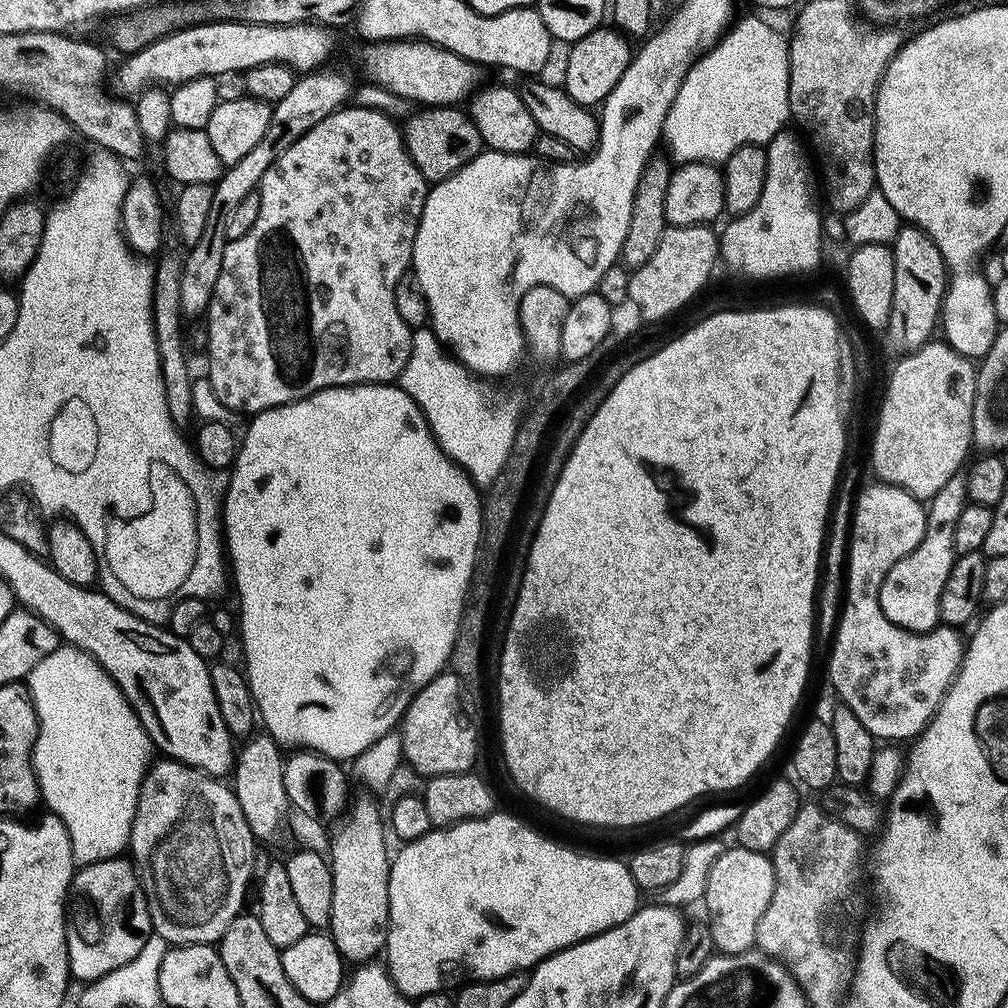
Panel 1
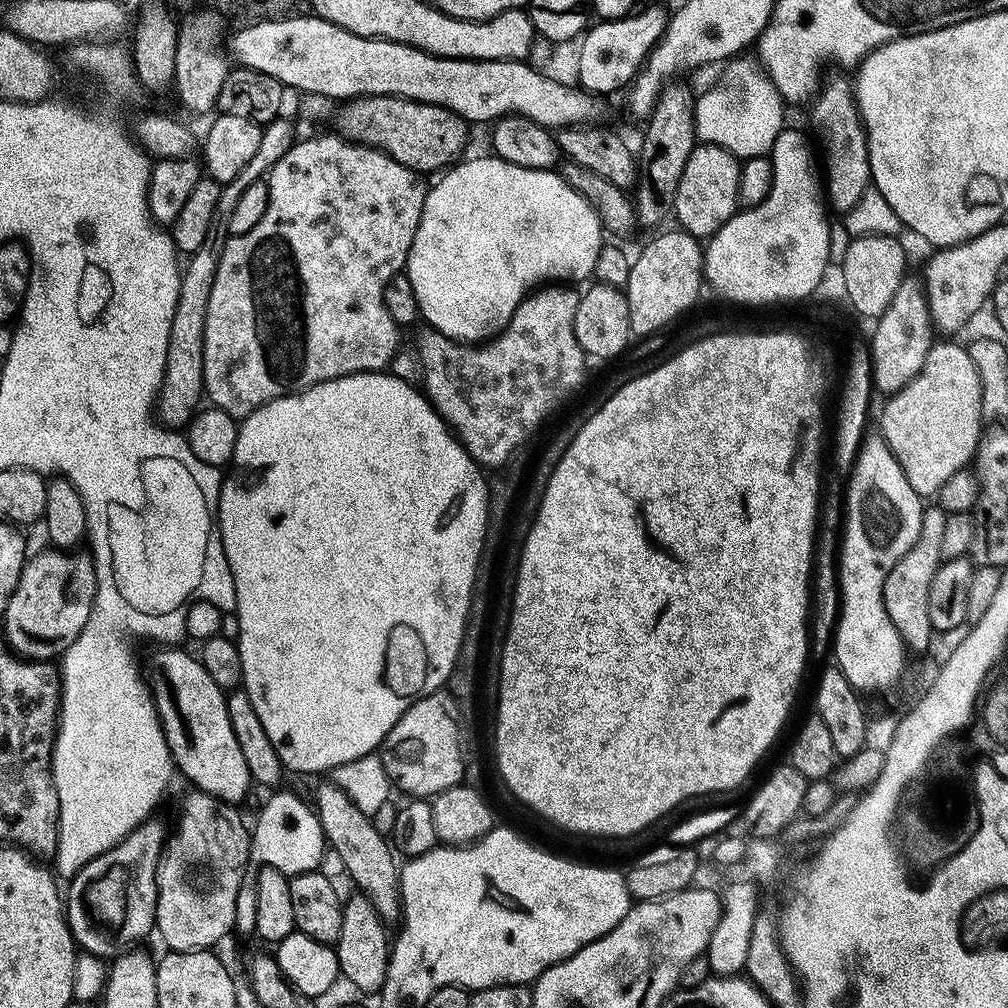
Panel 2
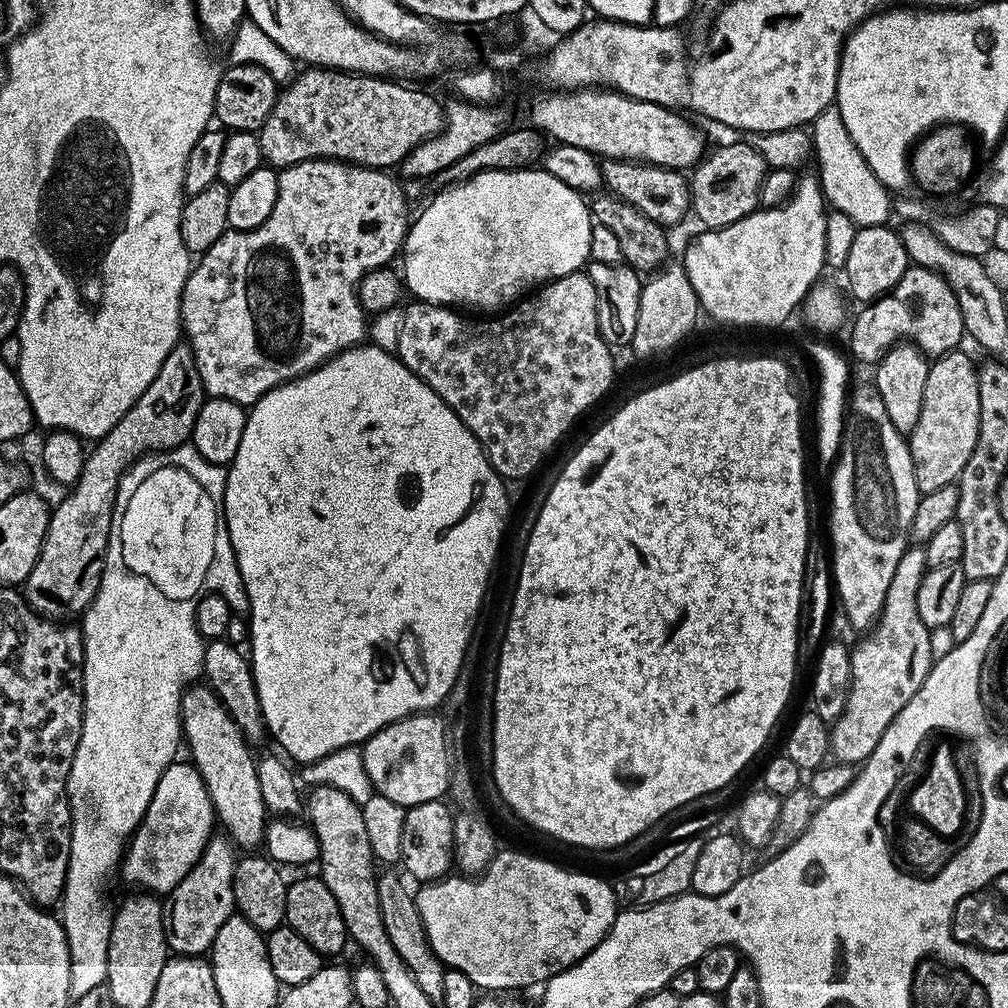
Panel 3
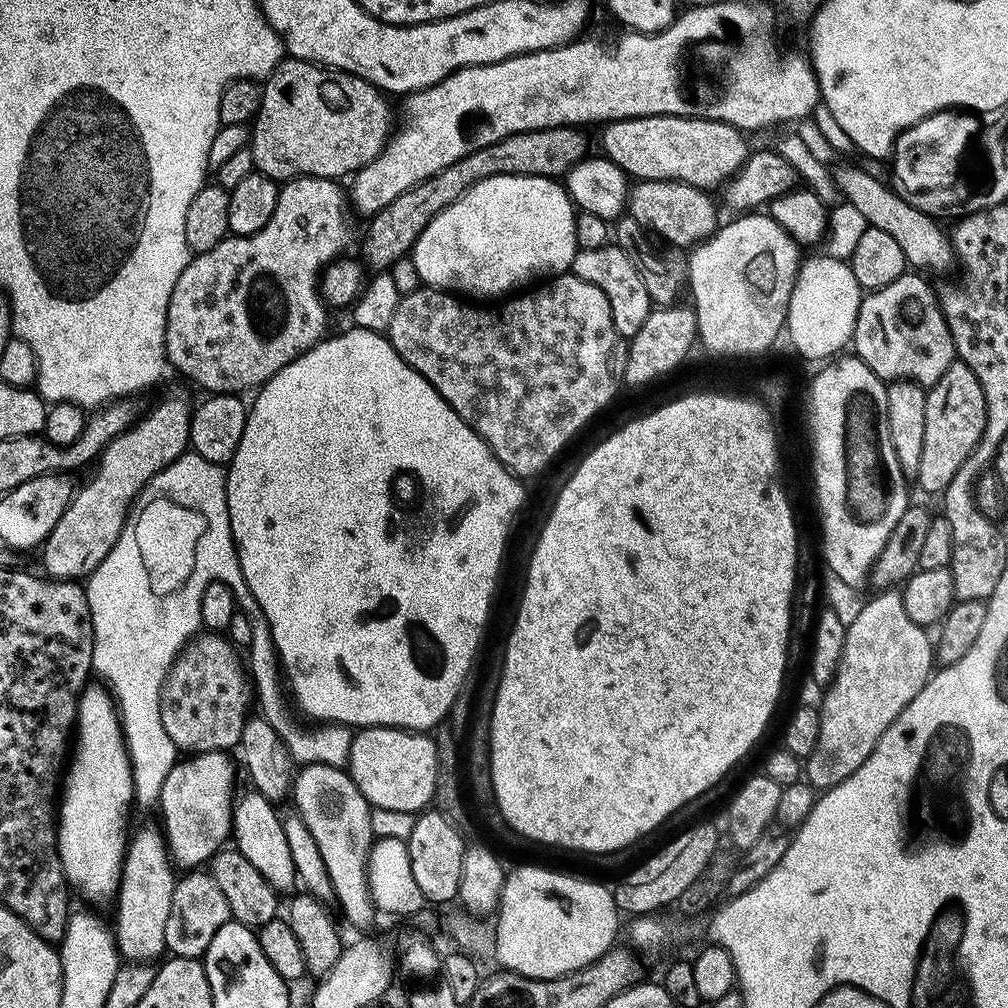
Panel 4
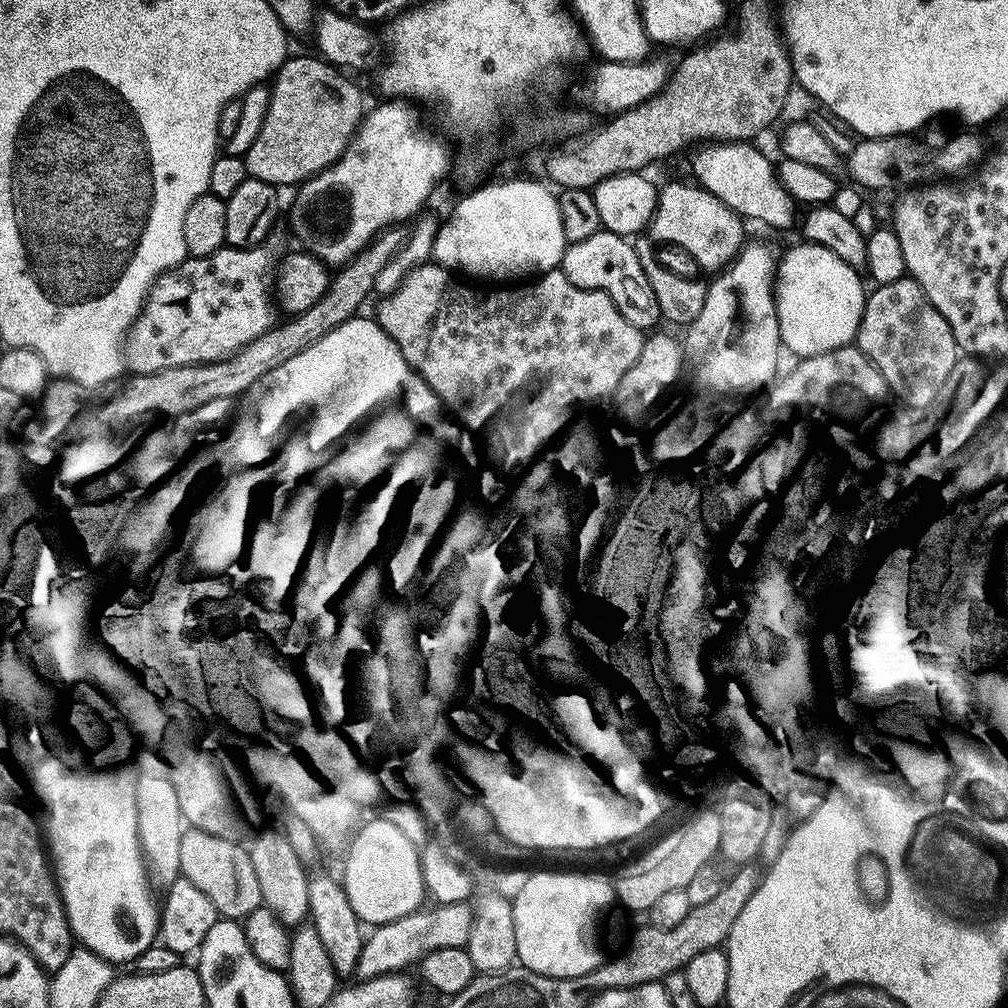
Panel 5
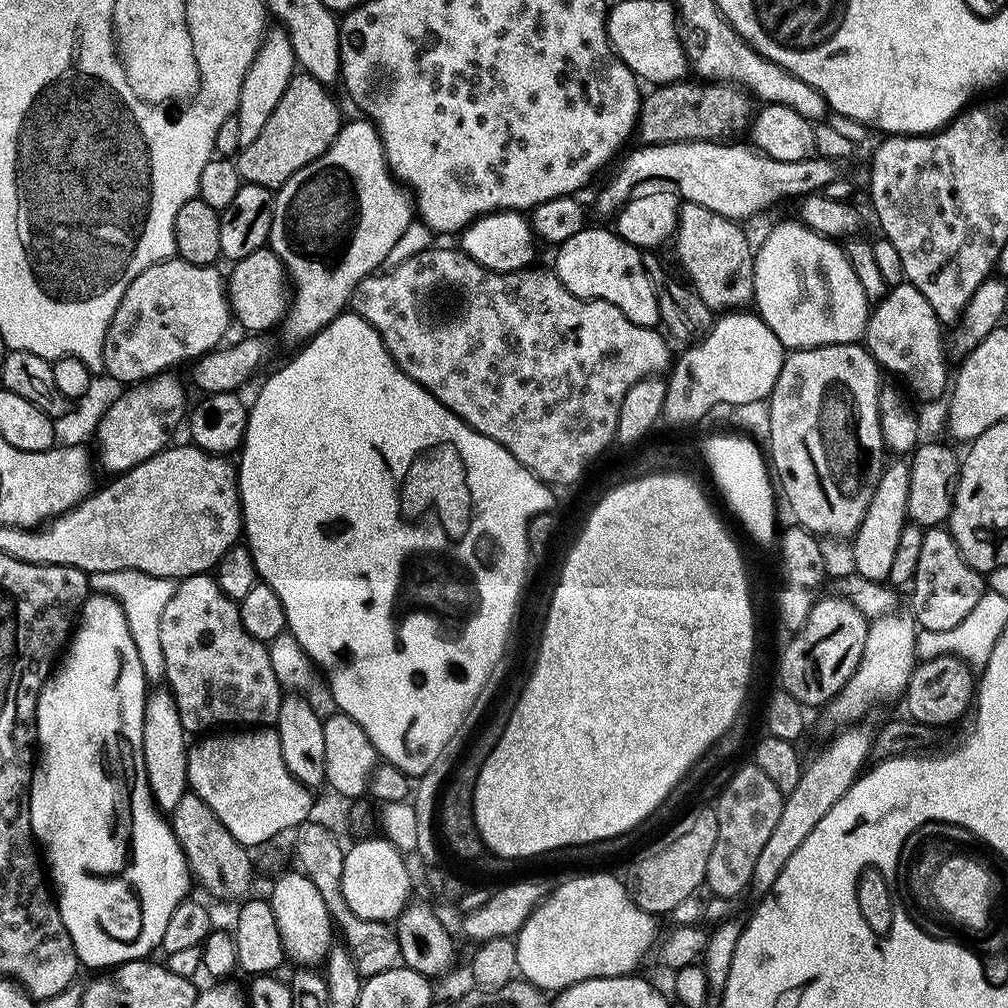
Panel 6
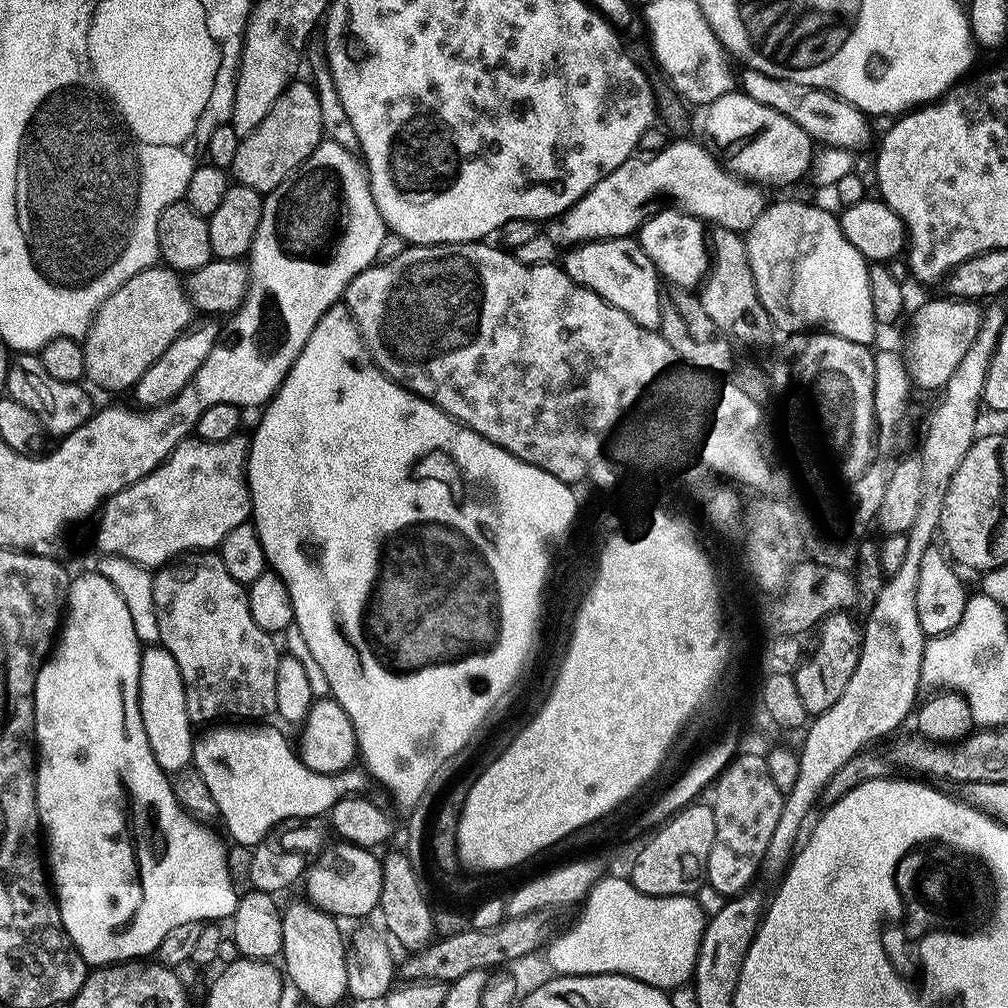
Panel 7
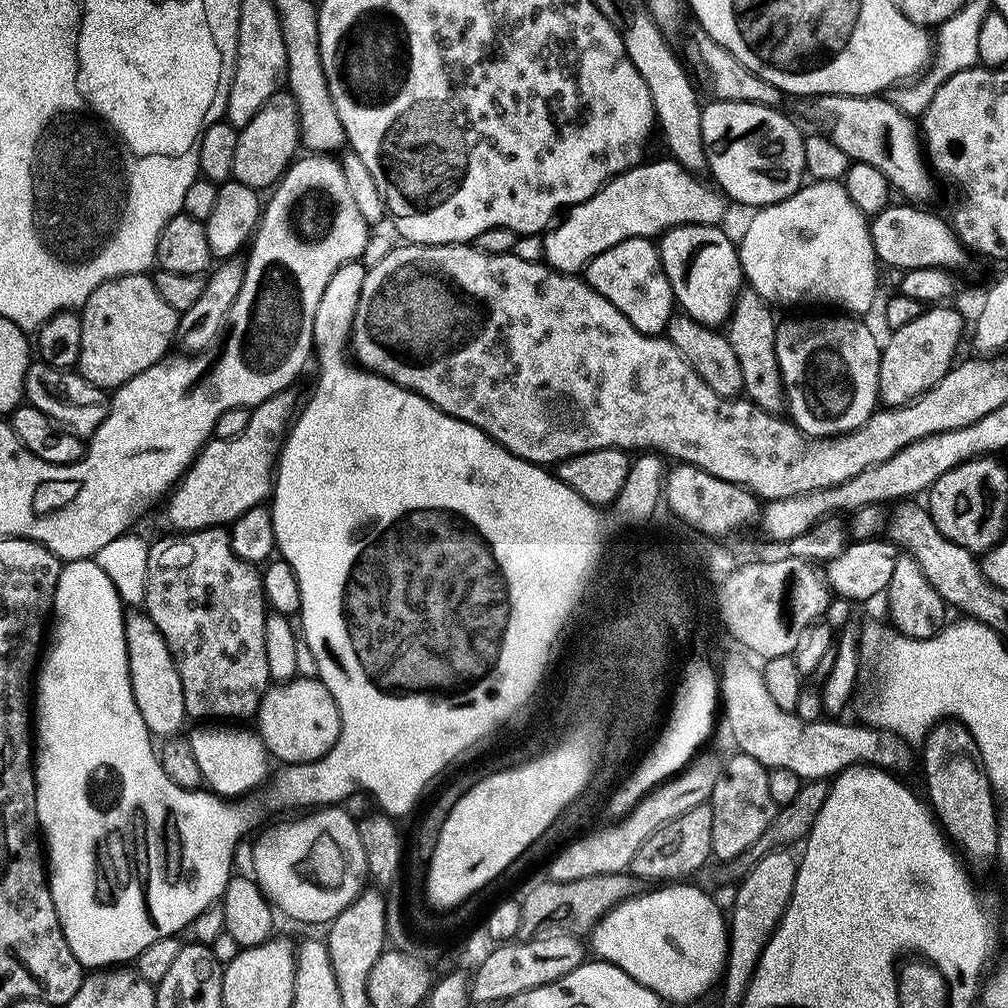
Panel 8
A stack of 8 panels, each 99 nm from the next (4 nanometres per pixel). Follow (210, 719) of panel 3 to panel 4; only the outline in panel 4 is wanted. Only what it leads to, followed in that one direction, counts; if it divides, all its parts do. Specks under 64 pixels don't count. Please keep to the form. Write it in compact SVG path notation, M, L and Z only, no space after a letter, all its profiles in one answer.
M248 790L244 797L235 801L234 807L230 812L230 833L236 839L234 844L235 851L242 854L242 858L246 858L246 862L250 862L250 866L254 866L254 870L261 878L267 880L269 884L279 885L279 880L297 879L294 859L291 858L290 846L286 842L286 834L283 832L283 819L281 813L276 813L277 805L272 800L264 797L262 793L255 790Z

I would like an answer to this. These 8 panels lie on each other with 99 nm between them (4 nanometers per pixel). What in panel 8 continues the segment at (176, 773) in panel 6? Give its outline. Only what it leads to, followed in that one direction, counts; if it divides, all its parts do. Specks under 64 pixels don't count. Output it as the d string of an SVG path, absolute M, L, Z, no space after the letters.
M133 611L125 615L124 633L127 642L128 672L131 675L131 688L134 690L135 704L148 731L155 737L172 738L187 721L185 695L182 694L182 682L178 676L176 663L166 646L165 639L157 630L147 613Z

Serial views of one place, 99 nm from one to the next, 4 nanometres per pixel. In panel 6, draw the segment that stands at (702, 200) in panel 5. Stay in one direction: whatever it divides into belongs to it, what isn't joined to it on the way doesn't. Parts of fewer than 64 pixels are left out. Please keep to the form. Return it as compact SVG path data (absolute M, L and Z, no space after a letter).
M681 203L674 245L684 263L683 275L698 298L716 314L743 309L754 300L754 244L740 228L737 221L722 218L722 214L706 210L706 206Z

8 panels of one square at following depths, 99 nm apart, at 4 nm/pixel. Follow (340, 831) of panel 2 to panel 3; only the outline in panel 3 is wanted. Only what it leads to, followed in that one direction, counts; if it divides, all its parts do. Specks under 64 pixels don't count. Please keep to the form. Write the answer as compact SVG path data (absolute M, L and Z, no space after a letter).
M381 871L376 881L378 886L378 910L382 910L382 926L386 926L386 934L393 944L394 950L402 954L402 962L414 974L414 982L422 986L422 990L437 1002L442 998L442 978L446 965L434 954L428 941L428 935L422 922L422 914L416 905L413 889L408 889L392 872Z

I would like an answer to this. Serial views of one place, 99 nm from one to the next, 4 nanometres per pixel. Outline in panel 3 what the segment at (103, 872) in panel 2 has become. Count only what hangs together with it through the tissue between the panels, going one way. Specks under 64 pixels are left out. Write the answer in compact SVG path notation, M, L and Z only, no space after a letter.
M173 761L160 775L154 798L150 798L146 814L130 837L118 868L119 875L124 875L126 883L137 884L140 887L137 889L171 894L204 853L204 847L214 835L212 824L216 823L212 799L200 772L189 761Z

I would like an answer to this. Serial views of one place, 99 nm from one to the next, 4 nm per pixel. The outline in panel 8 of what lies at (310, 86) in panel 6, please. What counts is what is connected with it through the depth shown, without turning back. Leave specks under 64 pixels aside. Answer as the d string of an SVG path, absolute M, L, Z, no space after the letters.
M281 90L266 98L262 110L258 110L258 114L254 114L254 118L250 118L250 122L239 129L231 179L257 190L271 189L284 175L289 164L297 159L296 148L300 147L298 106L291 92Z

